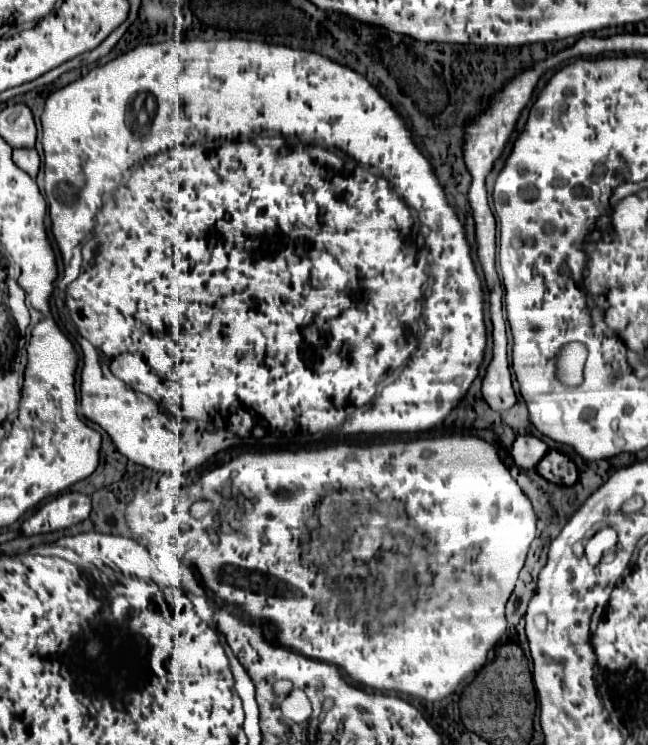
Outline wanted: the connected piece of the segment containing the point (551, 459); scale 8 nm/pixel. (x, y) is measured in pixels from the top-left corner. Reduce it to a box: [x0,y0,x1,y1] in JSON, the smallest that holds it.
[536,449,578,485]

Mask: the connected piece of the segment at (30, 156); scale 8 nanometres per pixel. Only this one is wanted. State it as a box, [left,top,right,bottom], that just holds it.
[12,147,40,177]

